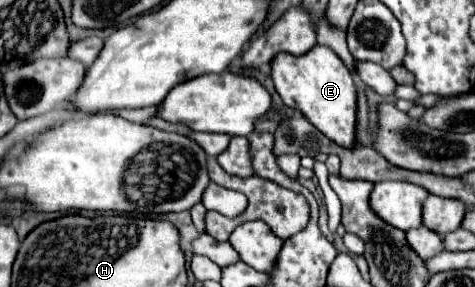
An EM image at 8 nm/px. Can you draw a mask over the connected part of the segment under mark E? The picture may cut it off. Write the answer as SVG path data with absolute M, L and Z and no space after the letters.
M315 44L305 56L277 54L271 60L271 78L275 90L289 108L301 110L309 122L339 146L353 148L355 144L355 84L353 76L341 58L327 46Z

